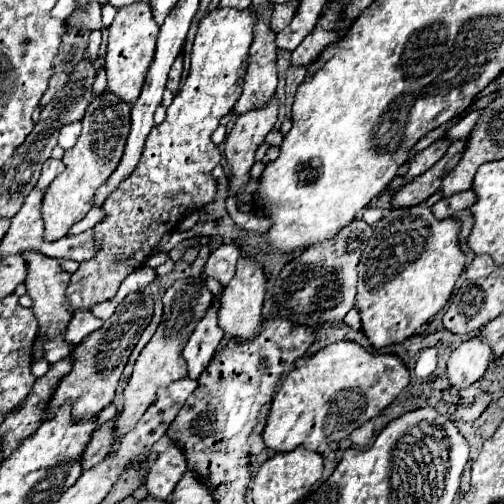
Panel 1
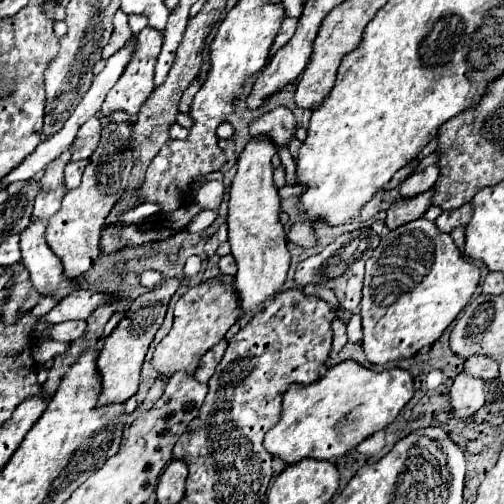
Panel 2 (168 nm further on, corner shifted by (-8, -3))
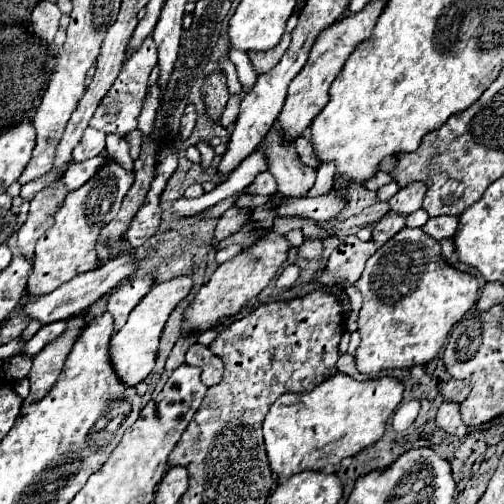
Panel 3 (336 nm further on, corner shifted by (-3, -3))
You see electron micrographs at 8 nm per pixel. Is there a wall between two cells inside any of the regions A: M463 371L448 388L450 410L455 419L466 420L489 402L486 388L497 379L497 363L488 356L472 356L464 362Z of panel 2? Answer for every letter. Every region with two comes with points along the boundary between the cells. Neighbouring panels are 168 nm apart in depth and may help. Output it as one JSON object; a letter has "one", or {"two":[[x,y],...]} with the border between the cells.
{"A":{"two":[[463,372],[470,376],[479,377],[488,384]]}}

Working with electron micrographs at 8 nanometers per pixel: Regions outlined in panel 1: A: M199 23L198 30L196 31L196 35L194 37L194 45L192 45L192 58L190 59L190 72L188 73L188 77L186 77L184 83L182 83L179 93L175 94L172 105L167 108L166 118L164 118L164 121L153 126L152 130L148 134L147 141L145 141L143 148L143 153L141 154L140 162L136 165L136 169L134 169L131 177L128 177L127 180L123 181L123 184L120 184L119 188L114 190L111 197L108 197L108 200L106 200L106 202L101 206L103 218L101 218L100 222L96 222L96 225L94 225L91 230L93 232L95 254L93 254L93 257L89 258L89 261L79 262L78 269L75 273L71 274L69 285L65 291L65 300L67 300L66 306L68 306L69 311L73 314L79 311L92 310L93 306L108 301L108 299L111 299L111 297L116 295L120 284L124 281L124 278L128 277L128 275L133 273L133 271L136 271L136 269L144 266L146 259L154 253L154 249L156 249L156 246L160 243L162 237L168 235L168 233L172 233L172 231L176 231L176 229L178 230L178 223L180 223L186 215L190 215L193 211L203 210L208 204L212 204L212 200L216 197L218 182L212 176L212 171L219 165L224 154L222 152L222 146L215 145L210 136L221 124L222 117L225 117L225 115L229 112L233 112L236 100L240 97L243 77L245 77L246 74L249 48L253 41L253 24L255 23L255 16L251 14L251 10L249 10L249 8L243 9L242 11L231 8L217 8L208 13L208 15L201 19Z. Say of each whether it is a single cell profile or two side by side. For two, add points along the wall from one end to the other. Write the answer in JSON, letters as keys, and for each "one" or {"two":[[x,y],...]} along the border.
{"A":"one"}

